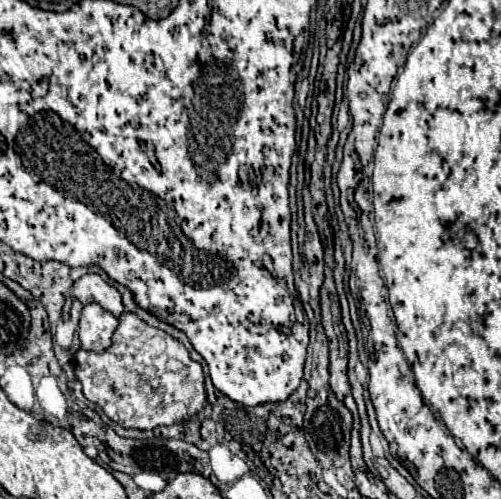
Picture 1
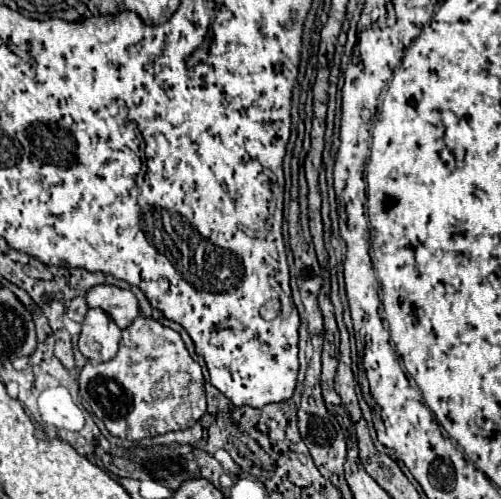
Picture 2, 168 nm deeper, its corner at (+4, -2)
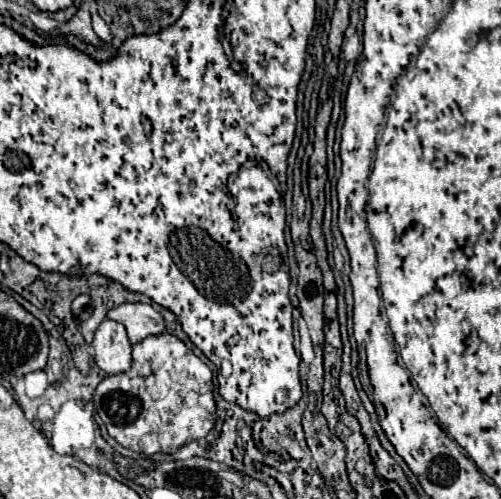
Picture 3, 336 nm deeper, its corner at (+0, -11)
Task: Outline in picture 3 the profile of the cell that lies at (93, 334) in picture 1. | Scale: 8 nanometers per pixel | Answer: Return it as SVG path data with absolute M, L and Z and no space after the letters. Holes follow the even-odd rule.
M108 318L102 320L102 324L94 334L92 348L94 348L96 366L106 374L126 372L132 364L132 356L130 356L132 344L120 322Z

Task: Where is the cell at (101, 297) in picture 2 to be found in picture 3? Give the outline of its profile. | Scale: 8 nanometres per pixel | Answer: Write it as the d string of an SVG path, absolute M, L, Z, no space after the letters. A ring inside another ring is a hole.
M120 304L110 308L106 316L124 324L132 344L144 340L146 336L164 332L164 320L150 304Z

